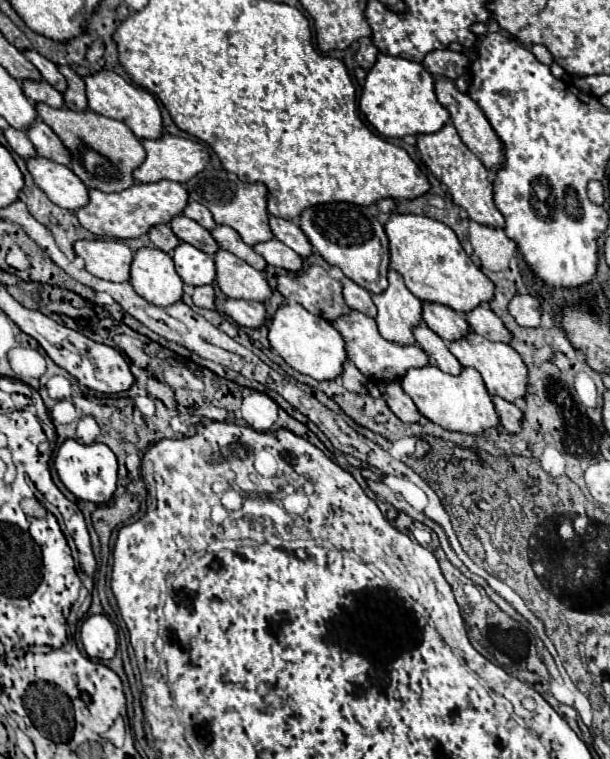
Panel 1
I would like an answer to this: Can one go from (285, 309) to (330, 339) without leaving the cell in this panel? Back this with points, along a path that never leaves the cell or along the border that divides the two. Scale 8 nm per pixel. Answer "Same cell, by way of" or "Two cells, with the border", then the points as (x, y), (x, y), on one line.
Same cell, by way of (302, 338)

